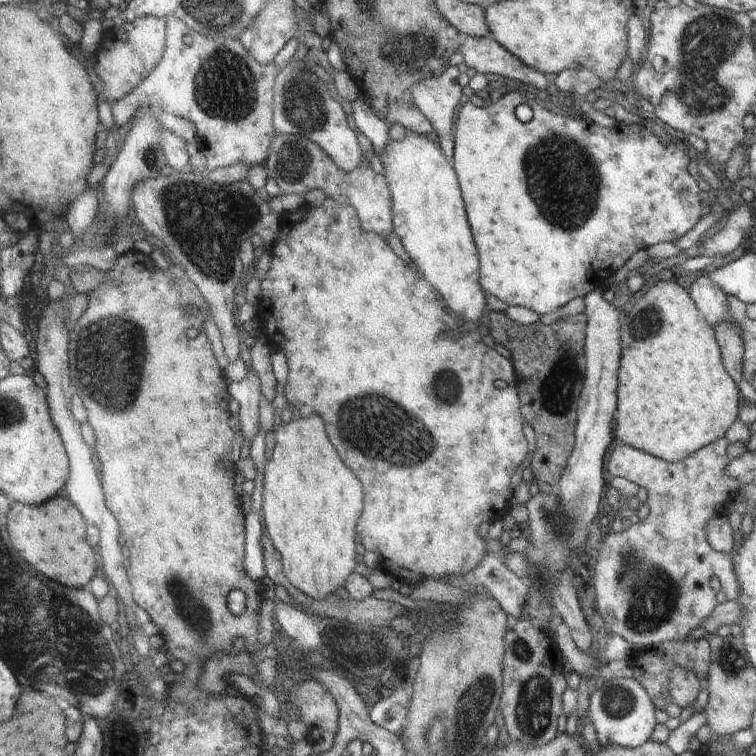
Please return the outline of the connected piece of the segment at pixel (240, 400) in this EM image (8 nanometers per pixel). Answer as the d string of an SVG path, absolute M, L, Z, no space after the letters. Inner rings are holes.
M248 369L248 377L241 382L231 383L230 394L238 404L237 424L241 426L242 436L251 445L254 435L259 433L259 412L261 391L259 390L259 378Z

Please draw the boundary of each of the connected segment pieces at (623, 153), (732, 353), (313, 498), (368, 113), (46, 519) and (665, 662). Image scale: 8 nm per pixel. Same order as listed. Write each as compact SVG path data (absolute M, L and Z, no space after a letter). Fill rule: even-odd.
M518 91L504 93L496 102L487 102L483 107L475 106L471 102L464 103L458 109L457 127L454 129L455 145L454 168L457 179L460 181L461 195L465 201L465 211L468 213L469 225L473 229L473 237L480 249L481 268L480 282L482 288L488 294L494 294L496 298L506 302L509 306L525 306L534 310L541 317L563 308L572 298L585 297L594 286L600 286L604 278L609 278L626 264L626 260L644 248L650 248L658 242L675 242L682 238L686 232L690 232L696 222L700 220L700 188L698 181L688 174L688 156L684 154L682 141L669 137L659 128L660 134L668 139L668 146L662 146L662 142L644 126L638 126L638 121L621 122L613 127L602 127L595 122L562 116L561 112L552 107L541 106L538 100L526 99ZM527 102L533 110L533 118L527 123L521 122L515 115L516 106Z
M722 323L713 328L716 332L717 343L721 347L721 357L730 376L738 383L743 378L743 338L736 323Z
M316 415L302 416L289 423L278 422L274 428L276 443L265 464L261 516L264 531L280 553L282 570L295 589L321 601L345 586L348 574L356 566L354 526L362 514L362 484L354 472L340 460L324 432L324 422Z
M358 97L352 103L352 116L356 122L356 128L370 140L375 154L382 157L390 144L389 127L371 106L364 100L364 97Z
M53 498L48 502L31 505L16 504L9 514L9 531L14 537L14 546L18 548L18 552L22 552L22 556L34 564L40 572L50 576L54 580L61 582L69 587L86 589L89 588L90 582L96 578L98 574L98 562L96 562L96 552L90 546L88 540L88 524L86 518L82 516L80 508L66 500L66 498Z
M709 637L697 639L695 641L686 642L682 641L664 641L656 646L644 648L643 650L636 650L637 653L631 659L632 668L634 668L634 679L642 682L649 695L654 700L654 704L659 709L665 710L666 704L672 702L668 690L669 674L675 666L683 666L691 670L699 680L708 676L709 668L711 665L711 648L709 645Z

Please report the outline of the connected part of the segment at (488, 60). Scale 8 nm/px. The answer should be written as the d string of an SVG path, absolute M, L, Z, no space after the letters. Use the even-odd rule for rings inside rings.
M462 36L459 52L464 56L464 62L476 72L484 75L488 72L500 74L546 90L548 80L544 73L524 64L517 56L500 46L492 36Z

